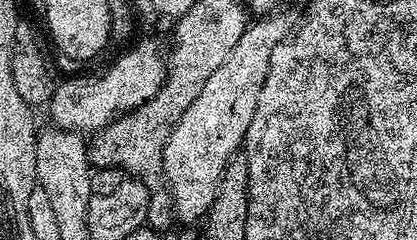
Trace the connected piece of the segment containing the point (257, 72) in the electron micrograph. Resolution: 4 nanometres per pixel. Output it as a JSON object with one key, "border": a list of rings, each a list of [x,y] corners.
{"border":[[[265,16],[254,21],[254,26],[246,25],[239,44],[231,48],[231,56],[203,84],[203,92],[195,96],[167,140],[163,150],[167,191],[173,197],[172,213],[185,224],[200,223],[208,214],[227,160],[242,149],[255,104],[259,104],[259,92],[267,80],[271,52],[291,33],[288,20],[277,17],[281,16]]]}

